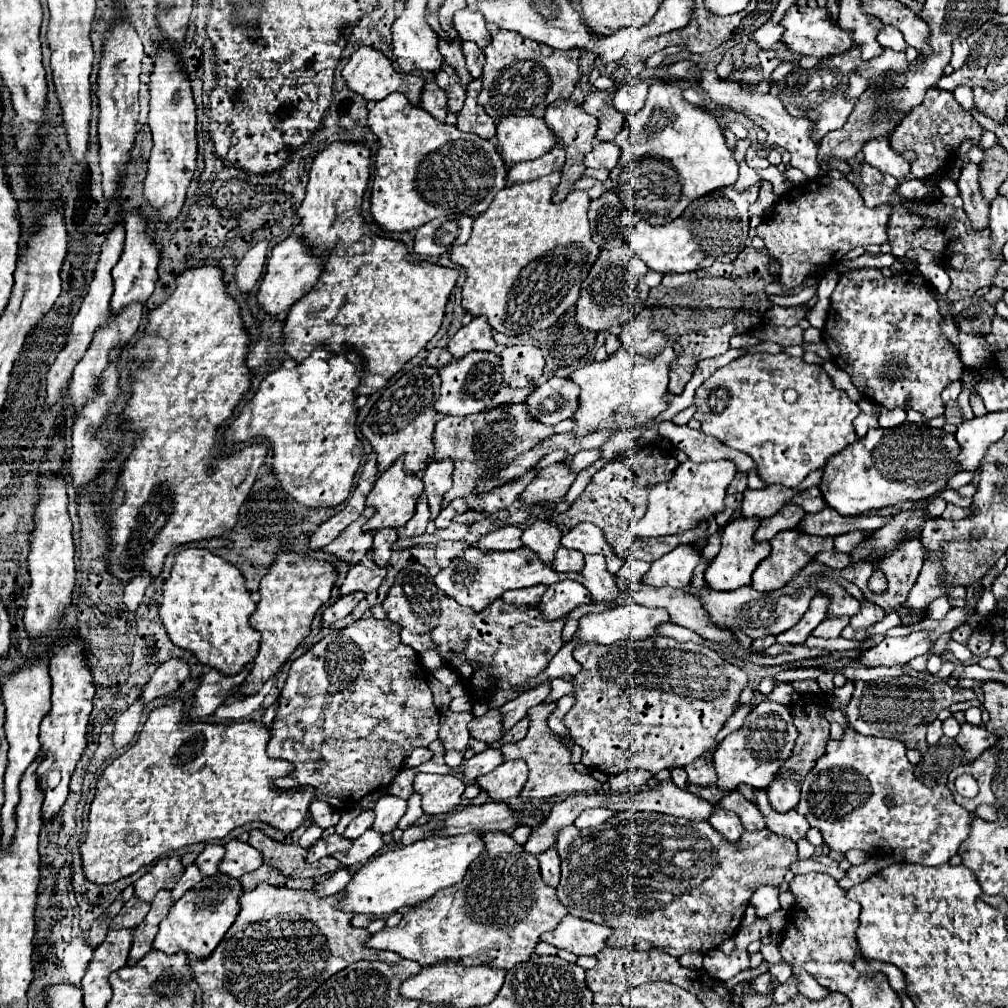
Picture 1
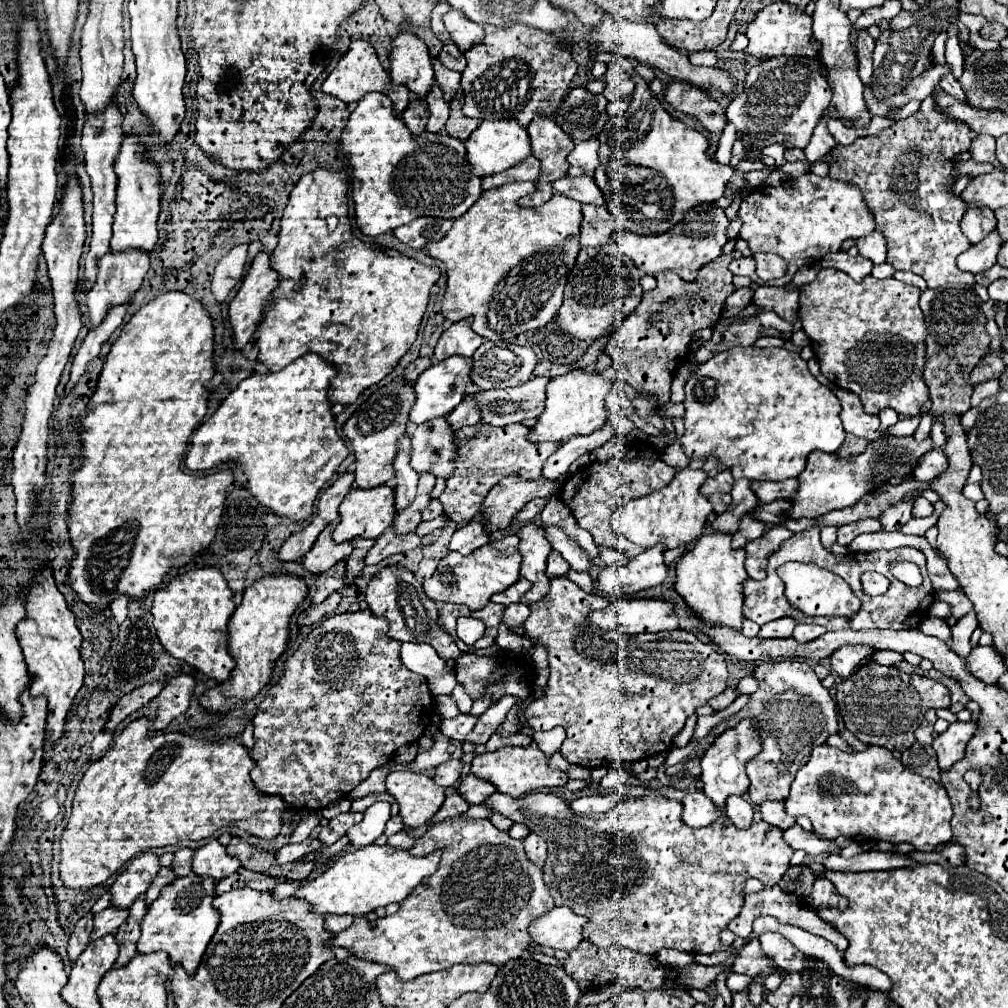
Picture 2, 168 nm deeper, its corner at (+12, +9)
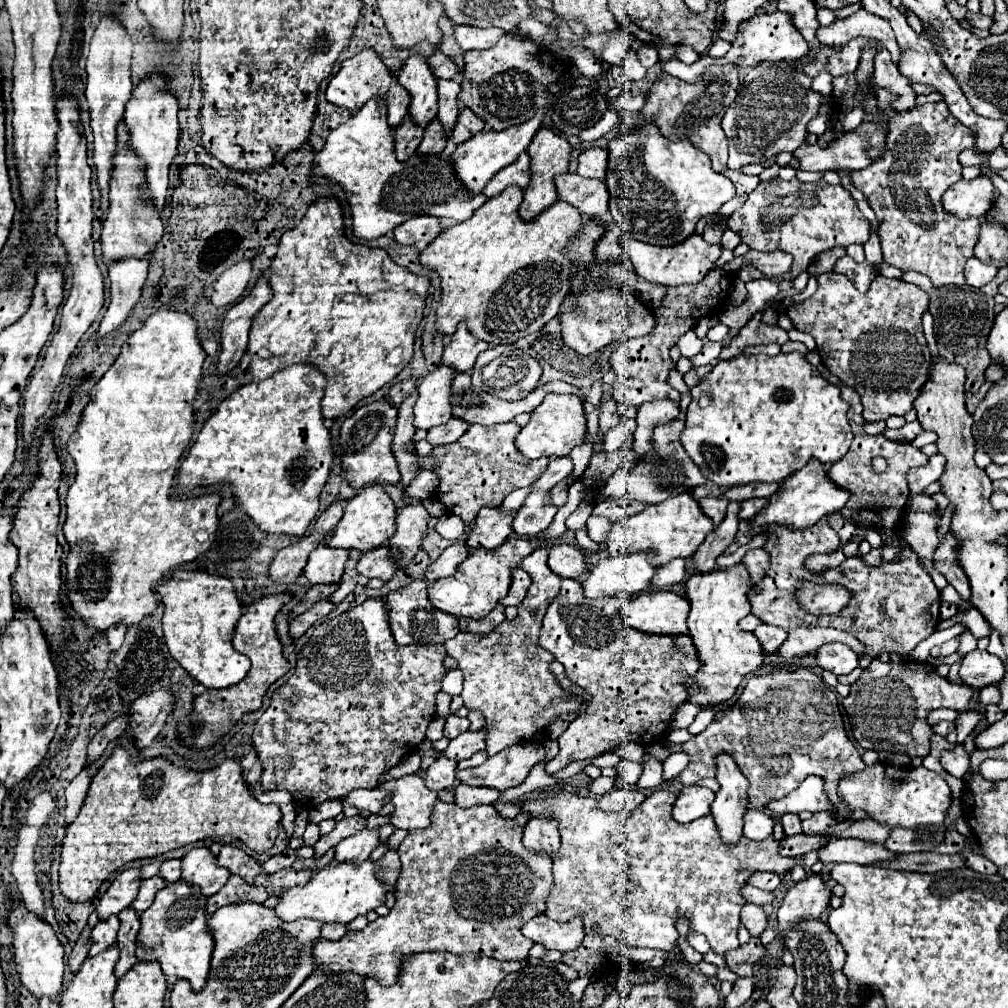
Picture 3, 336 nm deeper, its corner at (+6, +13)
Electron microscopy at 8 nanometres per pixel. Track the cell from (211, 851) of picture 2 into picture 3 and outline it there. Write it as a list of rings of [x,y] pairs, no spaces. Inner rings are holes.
[[[192,848],[182,858],[182,880],[198,886],[206,898],[216,894],[228,878],[230,872],[226,872],[226,868],[218,868],[216,858],[208,848]]]

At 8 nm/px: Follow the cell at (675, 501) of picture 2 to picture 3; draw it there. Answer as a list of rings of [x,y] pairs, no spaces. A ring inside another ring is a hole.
[[[688,492],[682,496],[672,496],[662,504],[648,506],[640,514],[626,516],[620,522],[616,522],[606,536],[606,552],[608,556],[620,556],[620,554],[626,556],[634,552],[654,550],[650,564],[660,568],[674,558],[690,558],[712,530],[714,530],[712,520],[702,514],[698,502]]]

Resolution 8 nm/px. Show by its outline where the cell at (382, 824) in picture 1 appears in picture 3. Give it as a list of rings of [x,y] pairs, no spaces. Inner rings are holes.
[[[362,830],[354,834],[352,838],[342,840],[334,848],[334,858],[336,862],[352,862],[360,864],[362,860],[368,858],[368,854],[378,846],[378,832],[376,830]]]

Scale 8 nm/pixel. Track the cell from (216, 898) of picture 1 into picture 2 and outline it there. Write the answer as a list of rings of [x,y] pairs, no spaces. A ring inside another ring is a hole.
[[[188,874],[184,878],[176,878],[148,906],[148,914],[142,920],[142,936],[138,940],[138,952],[150,954],[156,950],[164,950],[170,954],[170,960],[182,964],[188,970],[188,974],[196,972],[200,958],[220,922],[220,912],[212,906],[214,896],[216,896],[216,882],[208,876],[202,878],[196,874]]]

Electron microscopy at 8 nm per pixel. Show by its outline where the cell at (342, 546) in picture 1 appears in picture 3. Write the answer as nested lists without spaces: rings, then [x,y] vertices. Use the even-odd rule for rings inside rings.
[[[320,544],[308,558],[304,576],[310,584],[338,584],[348,560],[348,550],[330,548]]]

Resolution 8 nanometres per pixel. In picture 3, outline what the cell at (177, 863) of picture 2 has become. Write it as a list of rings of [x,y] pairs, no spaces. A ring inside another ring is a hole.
[[[166,860],[166,862],[162,862],[162,866],[160,866],[160,870],[158,870],[158,876],[162,878],[162,880],[166,880],[166,882],[178,882],[180,880],[180,860]]]

